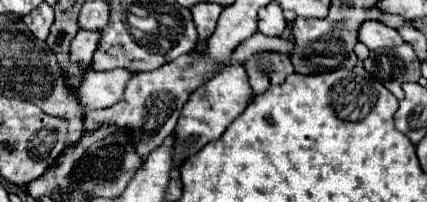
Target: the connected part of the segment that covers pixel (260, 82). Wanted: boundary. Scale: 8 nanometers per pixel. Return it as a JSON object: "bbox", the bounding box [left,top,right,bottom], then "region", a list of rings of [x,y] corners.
{"bbox":[241,54,291,94],"region":[[[257,54],[257,58],[249,58],[249,62],[241,64],[247,72],[249,86],[257,94],[269,90],[269,86],[281,84],[291,72],[291,60],[285,54]]]}

